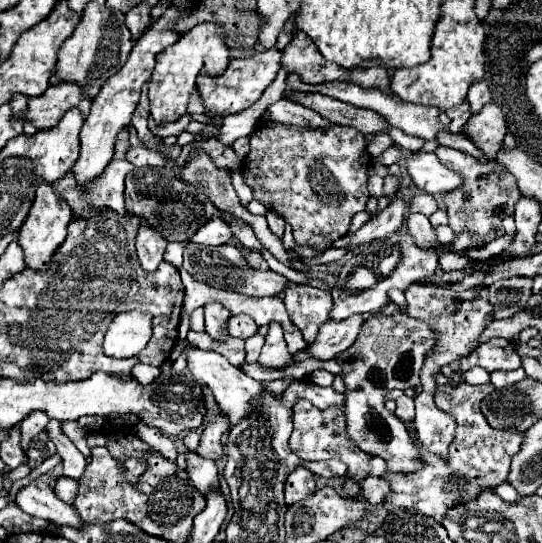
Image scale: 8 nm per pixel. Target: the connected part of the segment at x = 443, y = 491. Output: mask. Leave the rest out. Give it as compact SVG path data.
M459 384L459 386L439 386L435 392L435 404L439 410L447 412L455 418L455 438L449 446L449 460L443 462L441 458L429 454L425 448L421 448L425 468L413 472L413 474L385 474L383 478L391 484L391 494L385 500L385 510L391 512L393 508L415 508L423 512L425 516L435 518L437 522L443 522L447 508L463 504L473 500L481 490L495 488L497 484L503 484L507 480L507 470L511 464L511 458L515 452L519 452L523 434L521 432L505 432L495 430L487 424L479 410L479 402L489 396L495 390L493 384L483 386L471 386L471 384Z

